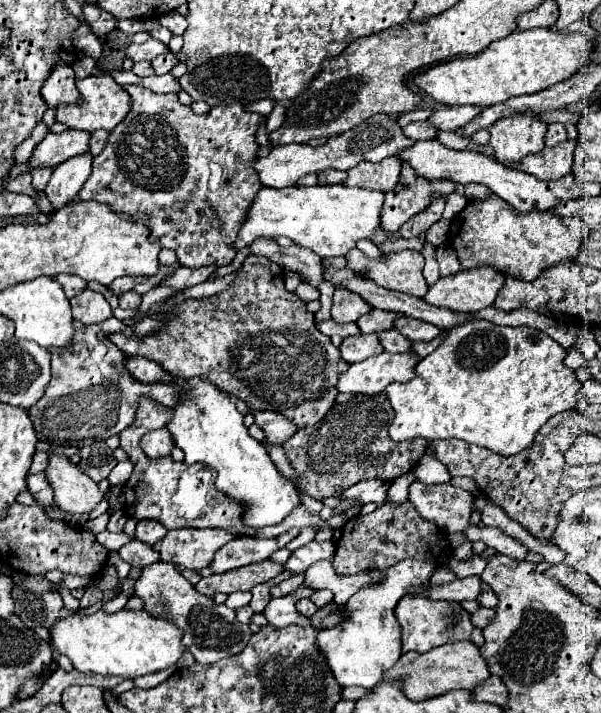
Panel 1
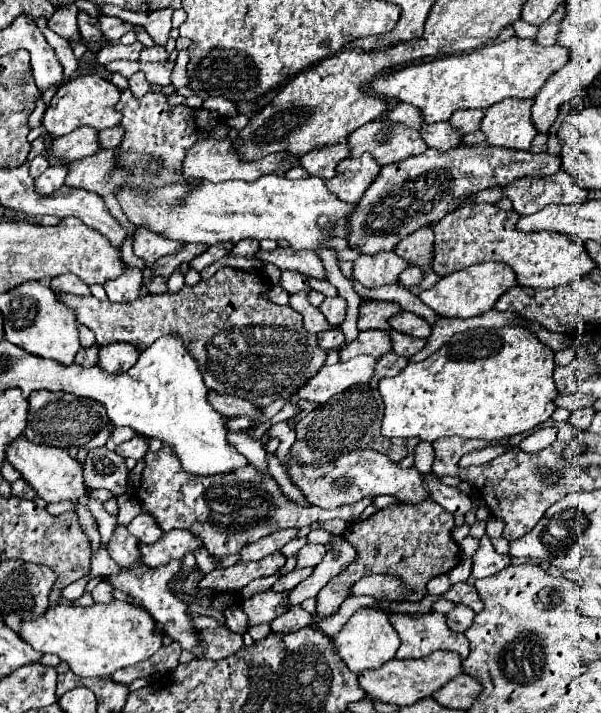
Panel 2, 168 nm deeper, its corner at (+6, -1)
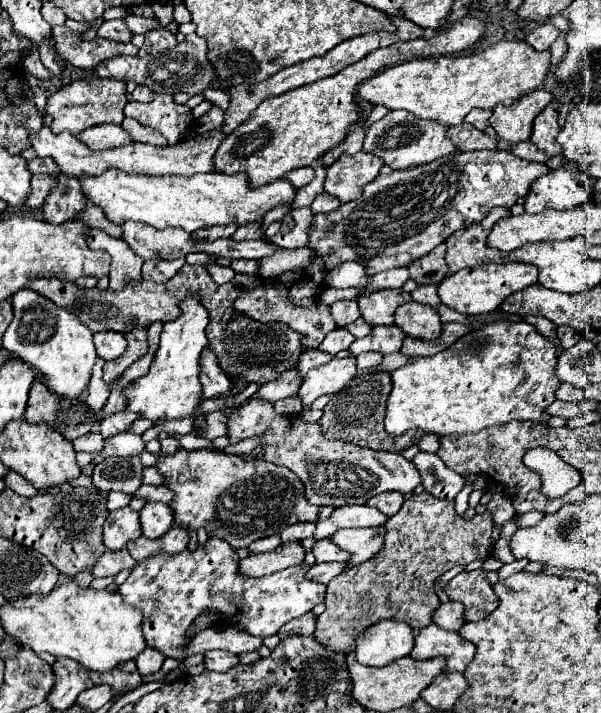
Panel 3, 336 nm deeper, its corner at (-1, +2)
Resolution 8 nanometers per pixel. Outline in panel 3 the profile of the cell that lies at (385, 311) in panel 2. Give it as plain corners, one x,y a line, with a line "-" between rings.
401,289
373,291
357,297
361,317
373,325
393,325
395,309
409,301
411,301
411,295

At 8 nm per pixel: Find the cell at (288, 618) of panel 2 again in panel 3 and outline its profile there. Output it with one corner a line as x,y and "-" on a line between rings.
305,613
305,617
297,617
289,623
285,623
285,627
281,627
279,637
291,637
291,635
303,635
303,637
311,637
315,631
315,617
313,613

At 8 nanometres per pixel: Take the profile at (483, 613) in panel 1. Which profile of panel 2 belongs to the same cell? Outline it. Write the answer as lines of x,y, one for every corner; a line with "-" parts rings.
456,606
452,612
448,612
448,624
454,628
454,632
466,632
474,620
474,610
466,606

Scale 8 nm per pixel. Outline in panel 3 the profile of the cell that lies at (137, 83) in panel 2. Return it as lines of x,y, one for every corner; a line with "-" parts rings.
137,85
137,89
131,93
131,97
129,97
131,101
141,101
141,103
149,103
149,101
153,101
155,99
155,93
149,89
149,87
145,87
145,85

